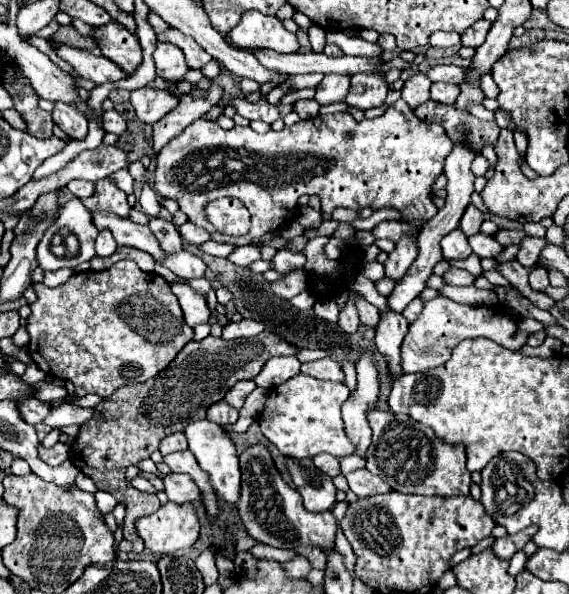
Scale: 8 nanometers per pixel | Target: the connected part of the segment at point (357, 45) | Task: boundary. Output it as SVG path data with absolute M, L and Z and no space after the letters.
M326 32L326 42L340 46L340 50L346 56L366 56L374 58L382 54L382 48L378 44L370 44L362 38L348 38L344 32Z

